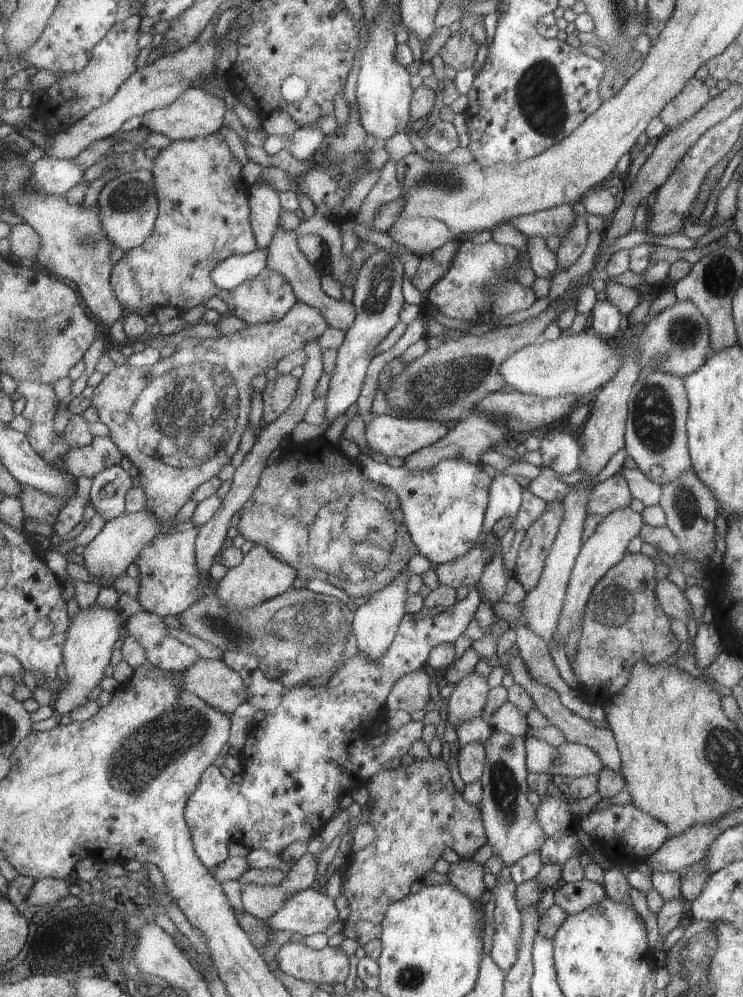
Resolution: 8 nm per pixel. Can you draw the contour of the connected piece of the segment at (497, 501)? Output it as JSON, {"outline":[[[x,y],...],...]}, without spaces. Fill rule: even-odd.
{"outline":[[[498,474],[494,481],[490,483],[488,490],[488,502],[486,507],[486,516],[484,516],[484,532],[480,532],[480,542],[476,542],[477,544],[481,544],[484,540],[484,537],[491,533],[492,526],[500,520],[500,518],[504,518],[504,516],[510,516],[510,518],[515,519],[515,516],[518,514],[519,508],[522,504],[523,499],[523,487],[514,479],[514,475],[508,474]]]}

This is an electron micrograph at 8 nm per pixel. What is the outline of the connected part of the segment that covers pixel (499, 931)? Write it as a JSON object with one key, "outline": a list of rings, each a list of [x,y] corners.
{"outline":[[[498,880],[498,884],[492,890],[496,898],[496,908],[493,943],[489,955],[505,974],[518,960],[518,945],[523,931],[521,910],[514,896],[516,887],[517,884],[512,880]]]}

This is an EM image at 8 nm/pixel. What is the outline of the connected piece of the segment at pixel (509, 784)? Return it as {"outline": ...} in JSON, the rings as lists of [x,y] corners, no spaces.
{"outline":[[[492,731],[485,742],[485,771],[480,778],[483,797],[478,804],[482,810],[487,842],[505,866],[514,866],[527,854],[540,850],[547,840],[546,831],[538,822],[538,808],[526,797],[527,785],[527,751],[524,738],[516,735]]]}

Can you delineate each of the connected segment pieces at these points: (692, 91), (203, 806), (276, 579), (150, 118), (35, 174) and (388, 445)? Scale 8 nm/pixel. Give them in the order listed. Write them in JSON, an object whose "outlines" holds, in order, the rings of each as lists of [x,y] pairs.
{"outlines":[[[[692,77],[682,92],[659,114],[667,130],[694,116],[711,99],[708,89],[704,81]]],[[[474,587],[469,588],[469,594],[466,599],[454,604],[446,611],[438,614],[436,616],[420,616],[419,614],[411,615],[407,614],[406,617],[403,618],[401,623],[399,624],[399,630],[396,633],[395,640],[390,648],[387,650],[386,654],[379,659],[373,661],[366,653],[360,651],[358,654],[355,654],[354,657],[351,658],[350,661],[344,664],[342,670],[340,672],[334,674],[330,681],[327,682],[326,685],[318,685],[318,686],[310,686],[310,685],[300,685],[293,686],[292,688],[286,688],[286,684],[282,686],[280,681],[277,680],[268,680],[256,665],[261,664],[262,660],[258,658],[256,655],[245,653],[244,651],[231,651],[227,650],[223,656],[222,660],[228,665],[228,668],[235,670],[244,681],[245,693],[246,693],[246,701],[249,702],[249,709],[255,711],[257,709],[263,709],[265,712],[264,719],[261,722],[258,722],[257,725],[251,726],[250,730],[247,734],[248,743],[245,744],[240,750],[240,760],[243,765],[243,770],[246,774],[246,779],[242,782],[242,784],[236,784],[233,781],[229,781],[226,779],[222,773],[220,773],[220,769],[215,765],[211,765],[206,772],[204,772],[202,776],[202,780],[200,780],[198,788],[192,793],[192,796],[188,799],[186,808],[185,808],[185,821],[189,826],[189,833],[192,837],[193,847],[196,851],[196,854],[199,855],[199,858],[207,865],[207,868],[210,869],[221,862],[224,862],[228,855],[228,845],[231,842],[236,842],[238,844],[242,844],[244,846],[248,846],[249,849],[252,848],[264,848],[271,855],[280,856],[282,851],[292,844],[295,840],[304,840],[304,842],[310,842],[311,838],[320,833],[324,826],[333,818],[336,818],[338,814],[342,811],[340,810],[340,798],[342,798],[342,794],[344,792],[354,792],[354,788],[361,788],[366,786],[367,782],[382,771],[396,770],[400,765],[400,760],[408,754],[408,750],[412,748],[412,744],[416,742],[416,740],[421,739],[421,734],[423,733],[423,728],[425,725],[422,721],[413,721],[411,720],[408,724],[402,726],[401,728],[390,729],[388,730],[388,738],[384,741],[382,745],[376,748],[372,748],[370,746],[370,742],[368,742],[368,736],[372,734],[370,730],[370,726],[372,726],[372,722],[374,722],[374,718],[378,716],[378,712],[382,714],[382,708],[384,708],[384,702],[386,702],[386,698],[388,698],[391,694],[392,687],[395,685],[395,682],[402,678],[404,675],[410,674],[412,671],[417,671],[420,669],[424,669],[427,660],[429,659],[430,651],[441,644],[459,644],[459,637],[461,635],[464,636],[466,628],[468,628],[468,624],[474,618],[474,614],[476,610],[478,610],[478,606],[480,606],[480,602],[483,602],[480,598],[479,592]]],[[[255,545],[246,555],[243,555],[240,566],[230,567],[227,575],[217,582],[215,596],[218,597],[220,604],[230,611],[241,611],[262,605],[263,602],[285,593],[292,587],[292,582],[297,576],[295,567],[277,559],[265,546]]],[[[190,87],[172,104],[161,109],[151,110],[140,118],[142,126],[148,128],[148,130],[164,134],[171,141],[183,141],[219,131],[222,128],[222,124],[225,124],[224,112],[226,112],[224,100],[212,96],[210,92],[206,92],[203,88]]],[[[42,157],[32,165],[31,186],[45,195],[64,197],[82,180],[85,172],[74,159]]],[[[374,415],[371,422],[366,422],[367,444],[373,452],[384,456],[398,456],[404,460],[424,447],[434,445],[448,434],[446,423],[440,421],[427,421],[426,419],[412,419],[390,415]]]]}

